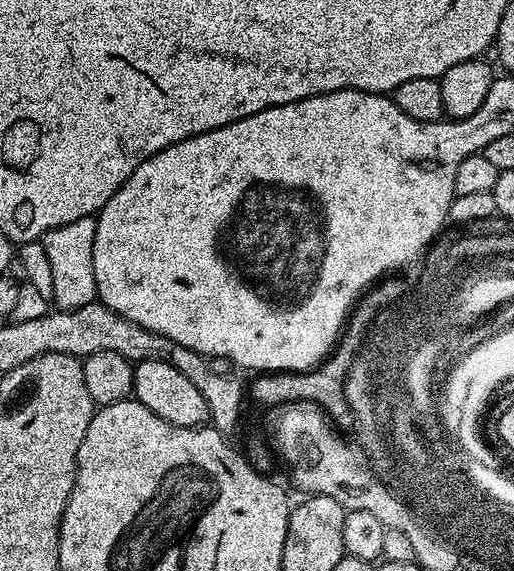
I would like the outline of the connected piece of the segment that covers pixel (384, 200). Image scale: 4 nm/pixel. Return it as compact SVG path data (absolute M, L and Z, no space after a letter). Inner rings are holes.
M340 89L295 103L271 107L247 119L239 119L230 125L188 137L179 143L168 145L166 149L151 155L138 165L127 183L123 183L123 187L119 187L119 191L115 191L115 195L111 195L100 213L96 214L93 266L97 300L102 305L111 307L111 311L123 315L123 319L131 319L131 323L139 323L139 327L155 331L155 335L165 335L167 339L183 347L191 347L191 351L200 353L205 359L226 357L233 361L234 366L258 371L316 369L332 353L350 320L353 305L357 303L353 293L358 293L361 285L367 284L369 277L379 272L379 267L387 267L413 253L424 254L427 247L446 228L449 208L455 196L455 170L459 163L463 163L464 158L465 133L461 133L461 119L423 123L419 119L411 119L411 115L403 115L403 111L395 107L392 96L368 93L362 89ZM309 193L317 200L321 213L317 209L301 209L294 215L293 221L298 229L293 233L293 241L301 253L293 257L291 250L279 250L273 257L273 265L277 268L277 273L273 273L272 267L265 262L265 245L273 241L273 200L278 197L279 200L290 201L293 205L305 205L309 201ZM309 245L322 245L321 254L313 265L313 273L309 273L309 257L305 254Z

